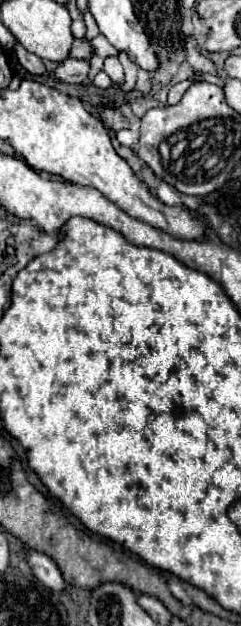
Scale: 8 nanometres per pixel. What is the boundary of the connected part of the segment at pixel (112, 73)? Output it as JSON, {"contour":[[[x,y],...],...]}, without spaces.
{"contour":[[[117,55],[105,57],[105,67],[103,67],[103,71],[105,71],[105,73],[107,73],[107,75],[117,83],[117,85],[123,83],[123,67],[121,67]]]}

